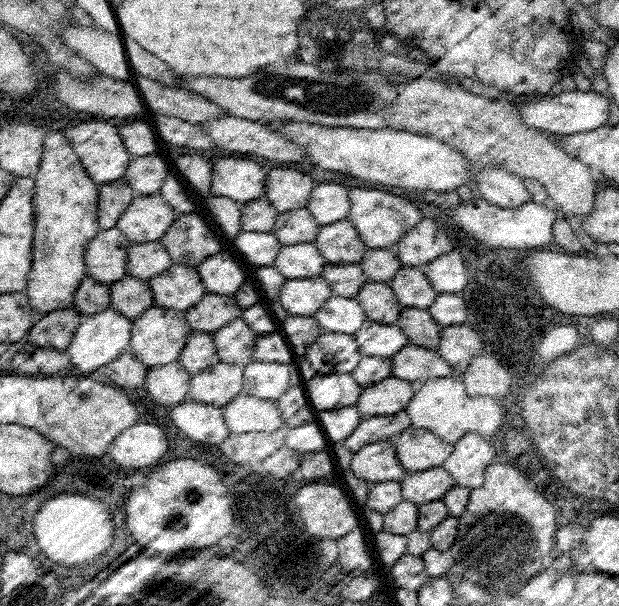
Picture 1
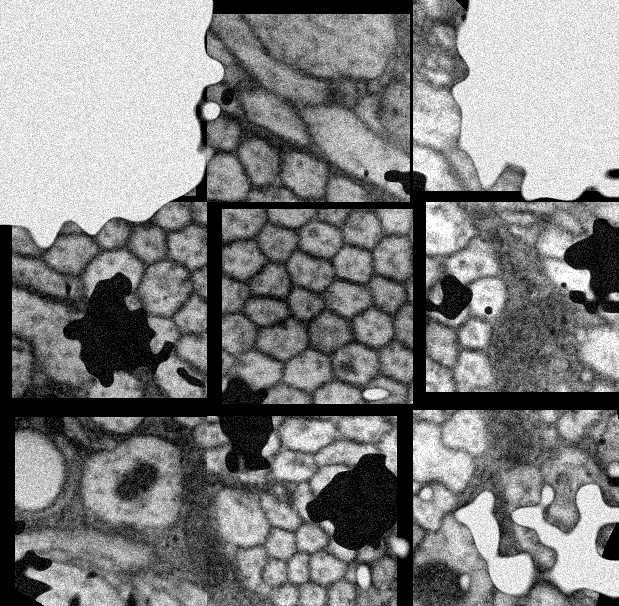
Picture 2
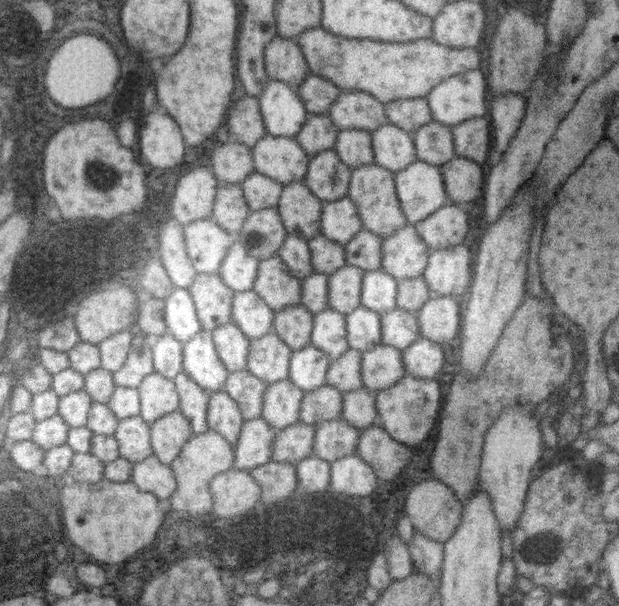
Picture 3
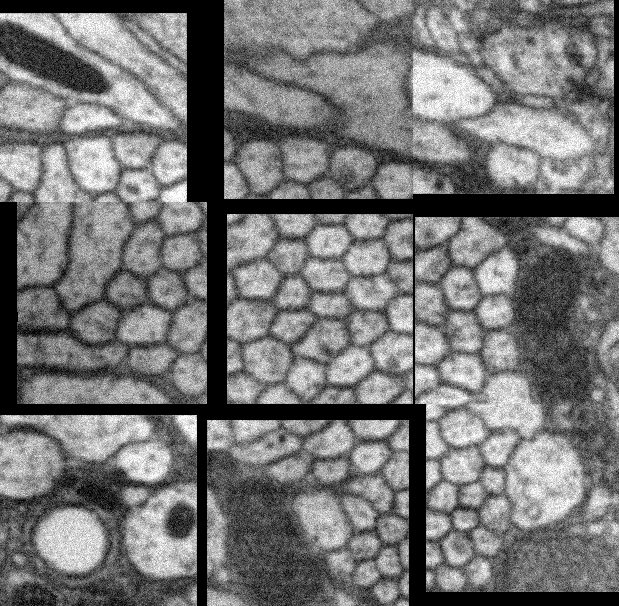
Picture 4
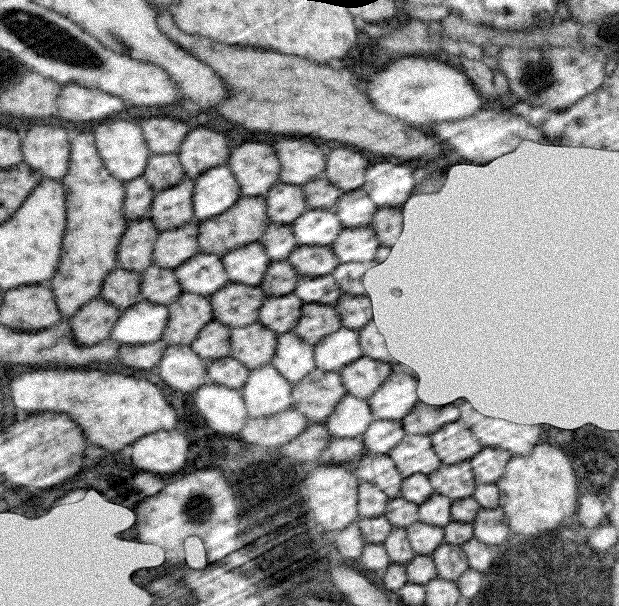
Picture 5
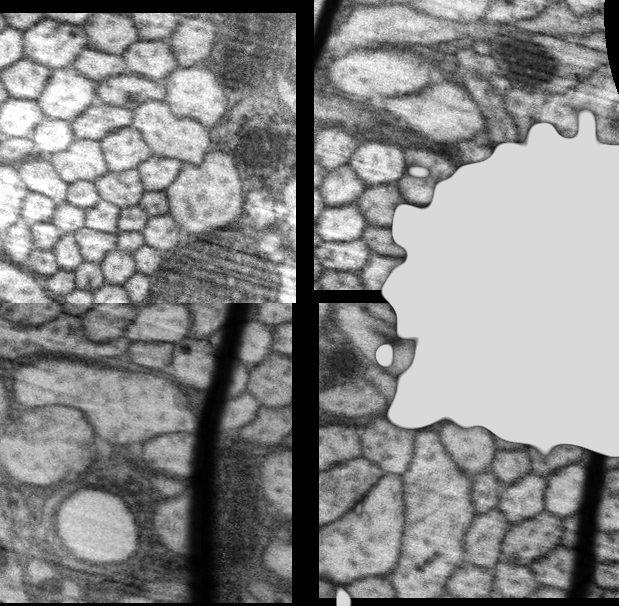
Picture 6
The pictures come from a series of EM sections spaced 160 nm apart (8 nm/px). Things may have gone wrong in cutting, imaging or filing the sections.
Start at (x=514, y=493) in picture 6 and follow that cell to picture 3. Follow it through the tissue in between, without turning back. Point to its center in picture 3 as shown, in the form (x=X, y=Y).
(x=393, y=151)

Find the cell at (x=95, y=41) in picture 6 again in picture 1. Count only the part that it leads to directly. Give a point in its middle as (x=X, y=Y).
(x=376, y=339)

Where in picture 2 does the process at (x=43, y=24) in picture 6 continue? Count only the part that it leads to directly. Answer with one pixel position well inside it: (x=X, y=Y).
(x=357, y=365)

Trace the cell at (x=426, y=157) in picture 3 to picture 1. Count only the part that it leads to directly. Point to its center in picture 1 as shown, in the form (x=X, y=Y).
(x=148, y=172)

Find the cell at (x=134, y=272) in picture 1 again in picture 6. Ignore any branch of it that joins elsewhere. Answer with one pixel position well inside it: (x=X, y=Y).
(x=532, y=539)

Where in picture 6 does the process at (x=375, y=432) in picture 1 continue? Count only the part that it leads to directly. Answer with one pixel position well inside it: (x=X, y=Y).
(x=101, y=118)

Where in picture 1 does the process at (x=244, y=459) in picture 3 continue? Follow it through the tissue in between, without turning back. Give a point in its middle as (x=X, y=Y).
(x=412, y=363)

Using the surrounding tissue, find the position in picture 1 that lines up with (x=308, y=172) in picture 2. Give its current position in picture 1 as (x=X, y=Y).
(x=253, y=173)

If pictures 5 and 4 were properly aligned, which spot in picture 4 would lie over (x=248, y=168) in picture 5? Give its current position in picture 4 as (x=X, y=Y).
(x=265, y=164)

